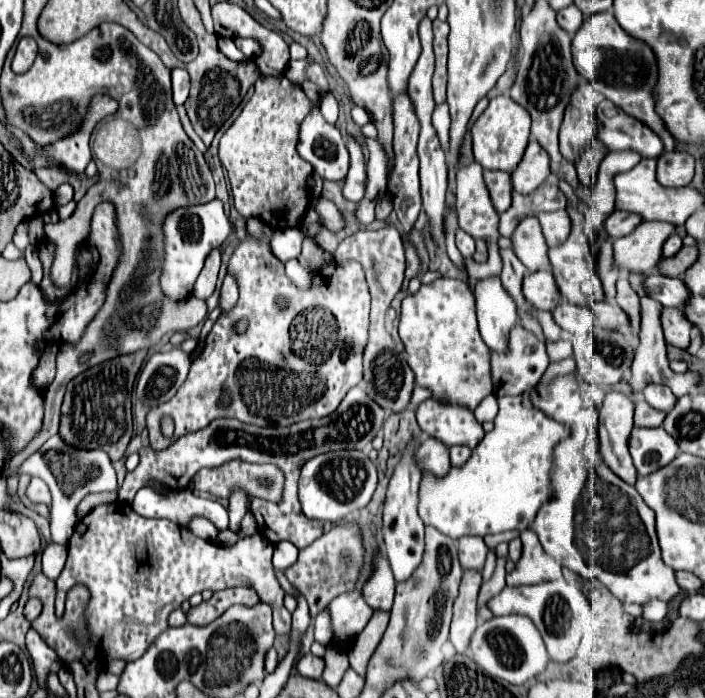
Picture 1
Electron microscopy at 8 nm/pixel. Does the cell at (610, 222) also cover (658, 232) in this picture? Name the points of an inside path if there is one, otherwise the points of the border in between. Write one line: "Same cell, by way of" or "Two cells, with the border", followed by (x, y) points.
Two cells, with the border (612, 240), (619, 239), (620, 236), (625, 237), (625, 235), (632, 233), (633, 229), (636, 229), (637, 225), (639, 225), (639, 223), (642, 222)

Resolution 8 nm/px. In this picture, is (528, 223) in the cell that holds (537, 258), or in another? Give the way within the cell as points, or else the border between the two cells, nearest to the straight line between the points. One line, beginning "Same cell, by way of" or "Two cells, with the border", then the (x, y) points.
Same cell, by way of (535, 240)

